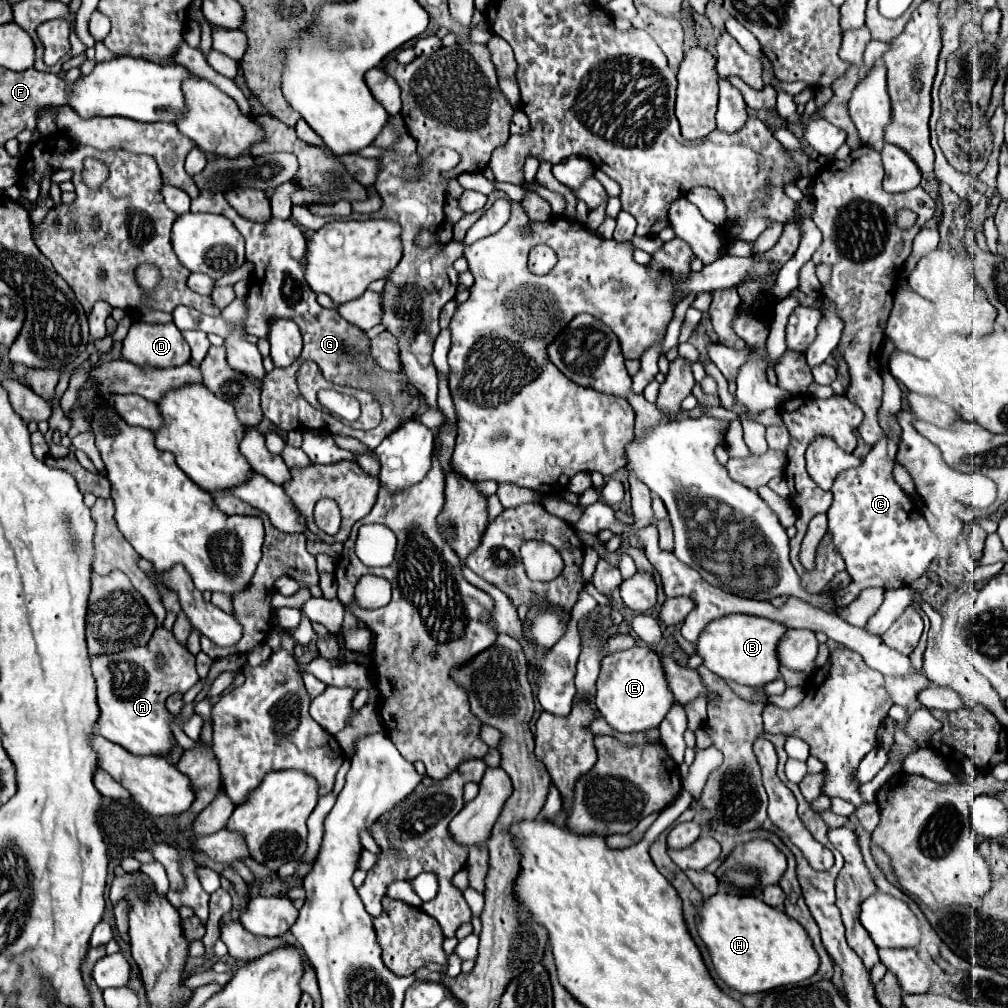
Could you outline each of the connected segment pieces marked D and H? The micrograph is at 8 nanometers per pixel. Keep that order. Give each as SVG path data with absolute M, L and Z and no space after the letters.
M134 321L122 341L122 357L138 367L180 367L190 361L190 349L174 323L154 325Z
M716 893L696 915L700 939L706 943L720 979L740 993L764 993L812 977L820 959L806 929L764 901L750 895Z

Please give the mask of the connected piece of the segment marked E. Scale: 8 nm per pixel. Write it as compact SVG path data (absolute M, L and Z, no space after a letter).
M636 645L632 649L606 655L600 663L600 677L596 687L596 709L608 721L608 725L620 733L648 731L658 727L670 707L676 703L658 653L646 645Z

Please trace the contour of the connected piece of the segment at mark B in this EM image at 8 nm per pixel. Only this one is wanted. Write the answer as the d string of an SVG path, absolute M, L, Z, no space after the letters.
M732 613L728 617L722 617L720 621L712 621L712 625L704 629L704 633L696 641L696 653L704 659L704 665L722 679L732 679L740 685L750 687L764 687L780 675L776 645L784 633L786 625L780 625L778 621L756 615Z

